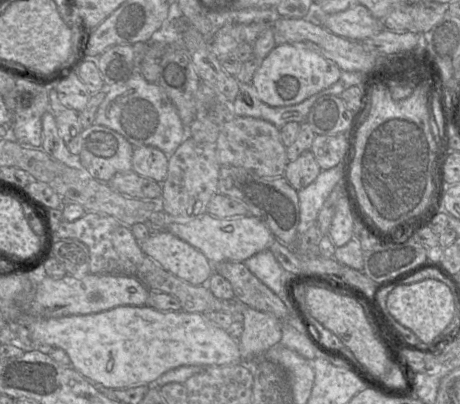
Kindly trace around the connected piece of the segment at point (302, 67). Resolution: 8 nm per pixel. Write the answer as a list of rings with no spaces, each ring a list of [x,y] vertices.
[[[280,44],[263,59],[253,76],[252,84],[260,100],[267,105],[290,106],[299,104],[335,84],[340,78],[341,71],[335,62],[314,51],[292,44]]]

